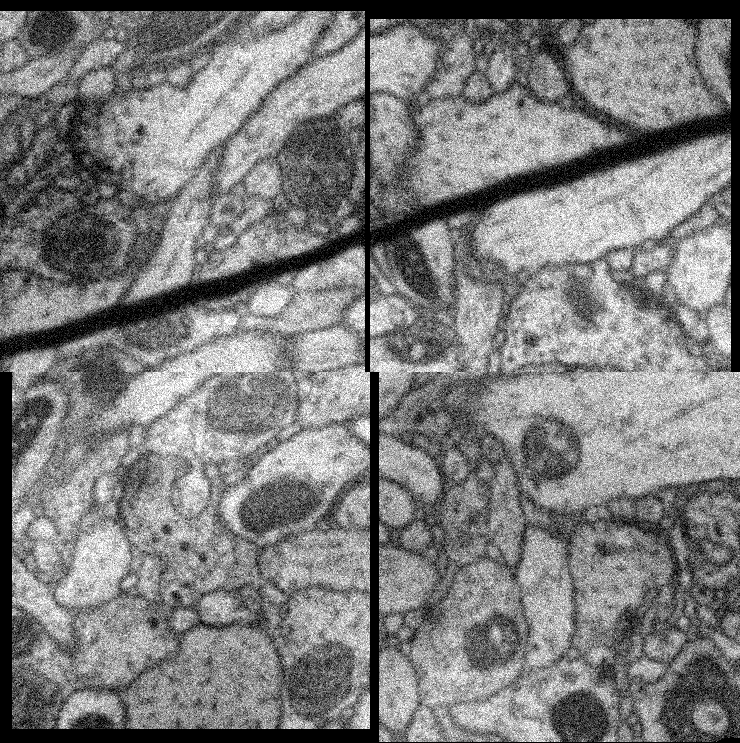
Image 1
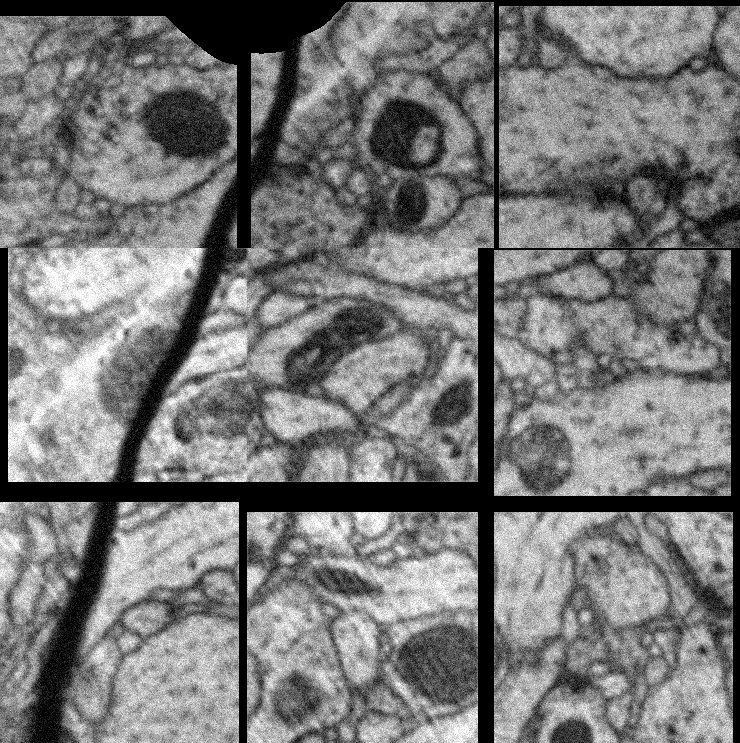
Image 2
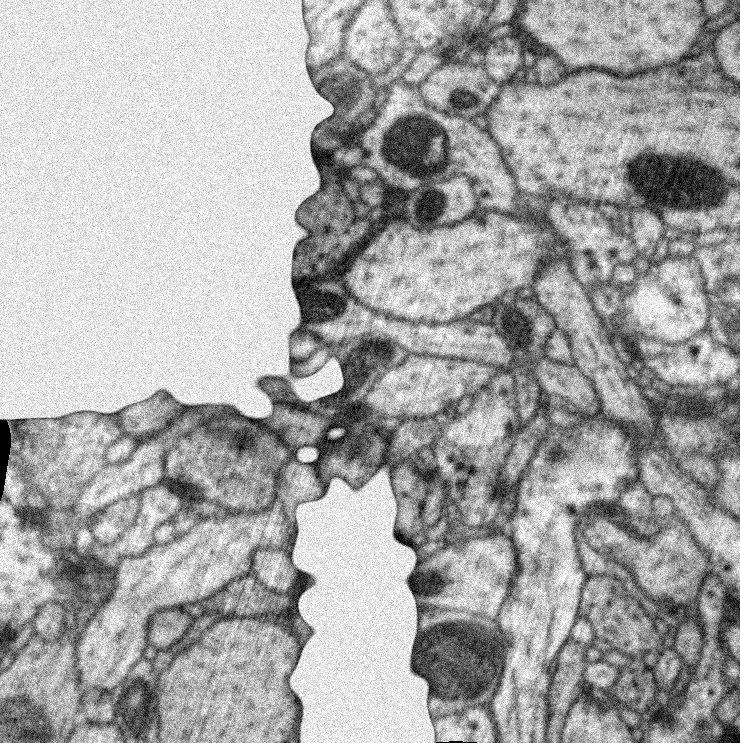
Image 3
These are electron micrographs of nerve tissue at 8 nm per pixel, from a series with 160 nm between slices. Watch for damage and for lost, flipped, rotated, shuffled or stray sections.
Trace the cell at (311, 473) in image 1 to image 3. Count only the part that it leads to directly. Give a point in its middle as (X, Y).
(200, 565)

